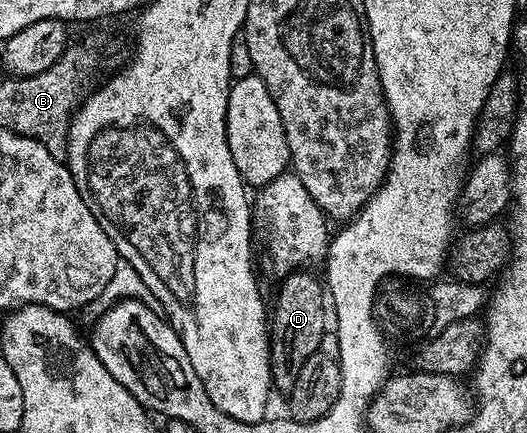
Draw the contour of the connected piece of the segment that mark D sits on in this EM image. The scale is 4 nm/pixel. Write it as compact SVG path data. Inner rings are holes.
M295 270L293 273L287 274L281 281L283 281L278 289L278 295L276 297L276 301L274 303L274 311L273 307L270 313L270 320L268 323L268 346L269 346L269 356L268 360L270 362L270 378L271 378L271 386L278 392L282 392L282 395L288 395L292 389L294 383L296 383L296 377L300 373L300 368L304 365L306 359L311 354L319 352L319 349L323 346L321 345L322 339L324 337L324 333L326 331L326 313L328 317L328 311L326 308L326 292L323 285L323 282L318 278L318 280L310 273L309 270Z

